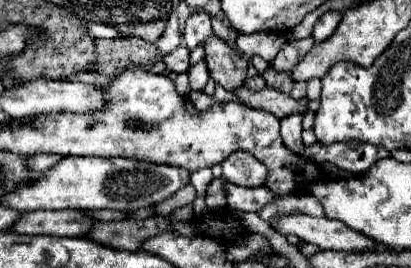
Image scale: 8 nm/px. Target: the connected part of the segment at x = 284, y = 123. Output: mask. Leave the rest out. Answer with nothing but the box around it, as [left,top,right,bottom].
[281,115,303,153]

